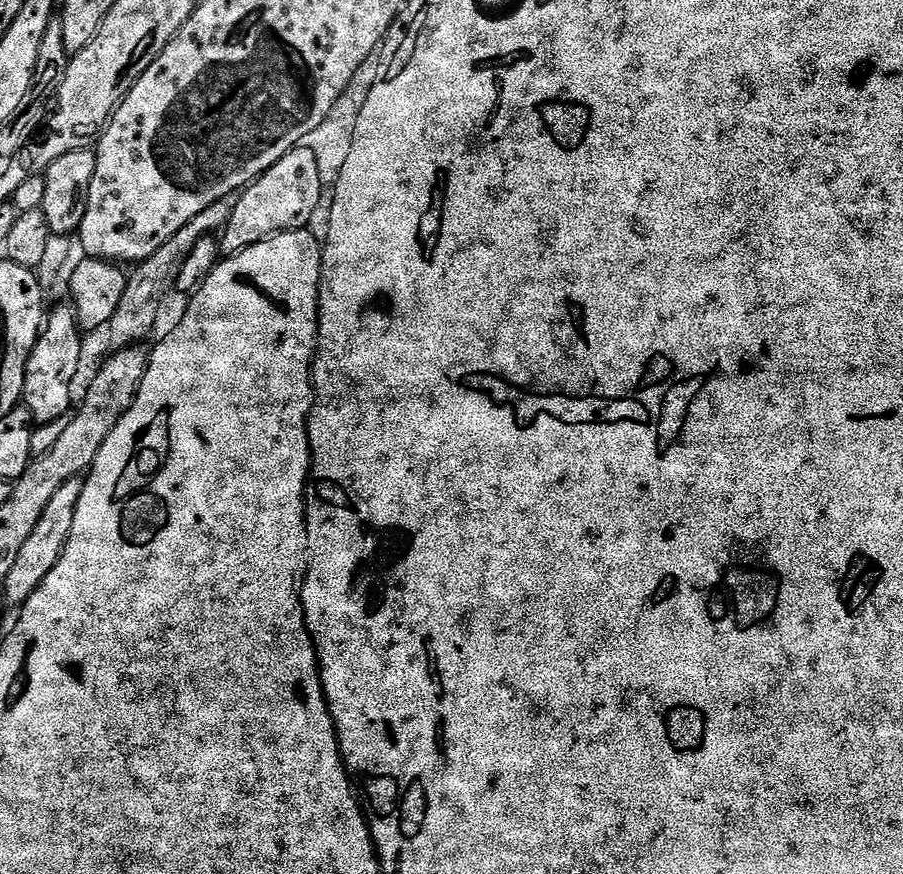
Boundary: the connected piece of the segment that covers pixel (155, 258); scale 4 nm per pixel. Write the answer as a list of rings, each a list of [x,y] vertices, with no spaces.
[[[219,200],[214,202],[214,206],[206,206],[206,210],[202,210],[202,214],[194,214],[194,218],[190,218],[190,222],[186,222],[186,226],[182,226],[182,230],[178,230],[178,234],[174,234],[174,238],[170,238],[166,246],[162,246],[162,250],[155,252],[149,260],[139,261],[133,267],[136,269],[131,269],[126,294],[122,294],[118,302],[118,310],[114,310],[112,321],[106,325],[107,332],[112,334],[113,349],[130,347],[148,340],[146,338],[156,324],[156,303],[168,291],[171,293],[175,289],[176,279],[182,270],[182,262],[186,262],[190,250],[202,237],[219,233],[220,229],[226,226],[229,211],[228,200]]]

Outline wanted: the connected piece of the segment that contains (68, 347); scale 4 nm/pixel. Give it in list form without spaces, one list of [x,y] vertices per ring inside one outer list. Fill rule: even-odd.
[[[67,307],[56,308],[47,313],[46,323],[41,331],[36,345],[32,347],[32,353],[26,366],[24,375],[23,407],[28,409],[33,421],[37,425],[51,426],[58,420],[67,417],[72,402],[72,383],[80,372],[80,355],[84,348],[80,345],[82,329],[76,323],[73,313]]]

